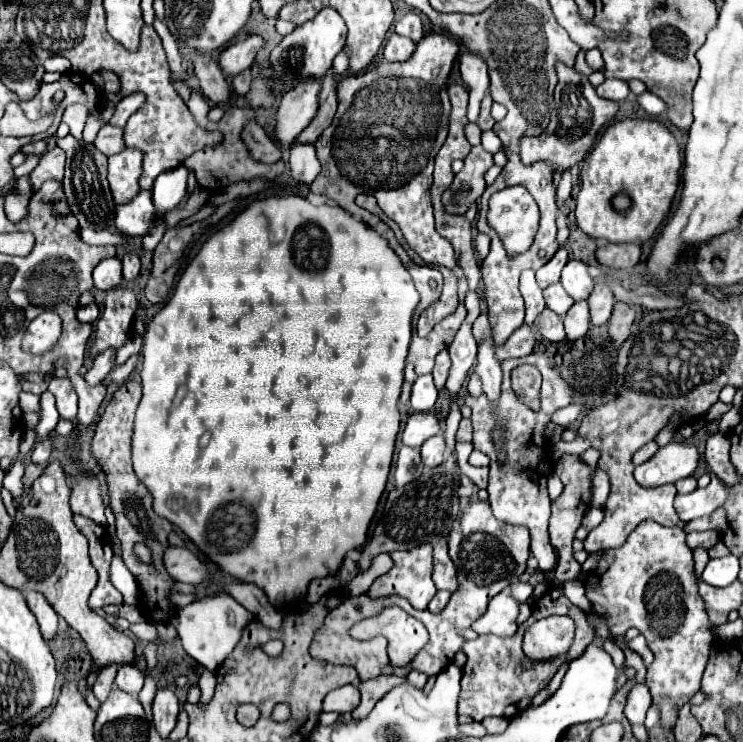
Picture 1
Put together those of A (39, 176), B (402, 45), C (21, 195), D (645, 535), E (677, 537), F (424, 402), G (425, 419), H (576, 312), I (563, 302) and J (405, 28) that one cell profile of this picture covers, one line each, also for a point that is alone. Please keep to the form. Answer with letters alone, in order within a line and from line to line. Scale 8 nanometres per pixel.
A
B
C
D E
F
G
H
I
J

